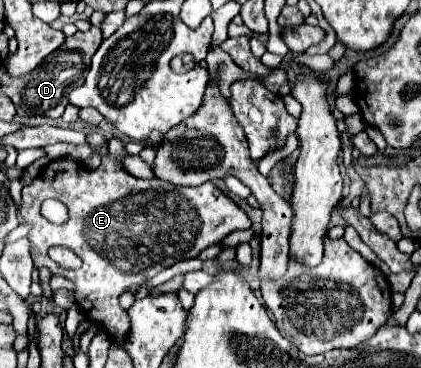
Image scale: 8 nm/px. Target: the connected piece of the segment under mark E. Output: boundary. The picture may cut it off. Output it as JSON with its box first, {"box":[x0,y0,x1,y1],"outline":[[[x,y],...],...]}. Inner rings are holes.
{"box":[22,138,250,344],"outline":[[[120,138],[110,140],[110,150],[106,156],[102,156],[102,164],[98,170],[88,170],[80,162],[72,158],[64,160],[52,160],[48,170],[34,180],[30,186],[22,188],[22,218],[26,222],[32,222],[32,232],[28,234],[30,240],[30,252],[34,258],[34,264],[38,268],[46,266],[52,274],[64,276],[74,284],[74,298],[76,304],[88,314],[90,320],[104,324],[108,336],[116,340],[118,344],[124,342],[130,318],[126,310],[118,308],[120,294],[134,284],[142,284],[154,274],[158,274],[162,268],[172,266],[174,262],[196,258],[204,248],[220,242],[224,236],[228,236],[234,230],[250,228],[248,216],[226,196],[222,194],[212,182],[204,182],[200,186],[174,186],[164,180],[142,180],[126,172],[122,166],[122,158],[126,158],[128,152],[124,148],[124,142]],[[56,198],[68,208],[68,220],[64,224],[52,224],[40,214],[40,206],[44,200]],[[52,246],[66,246],[74,250],[82,258],[82,268],[78,270],[62,270],[58,264],[54,264],[48,256],[48,248]]]}

